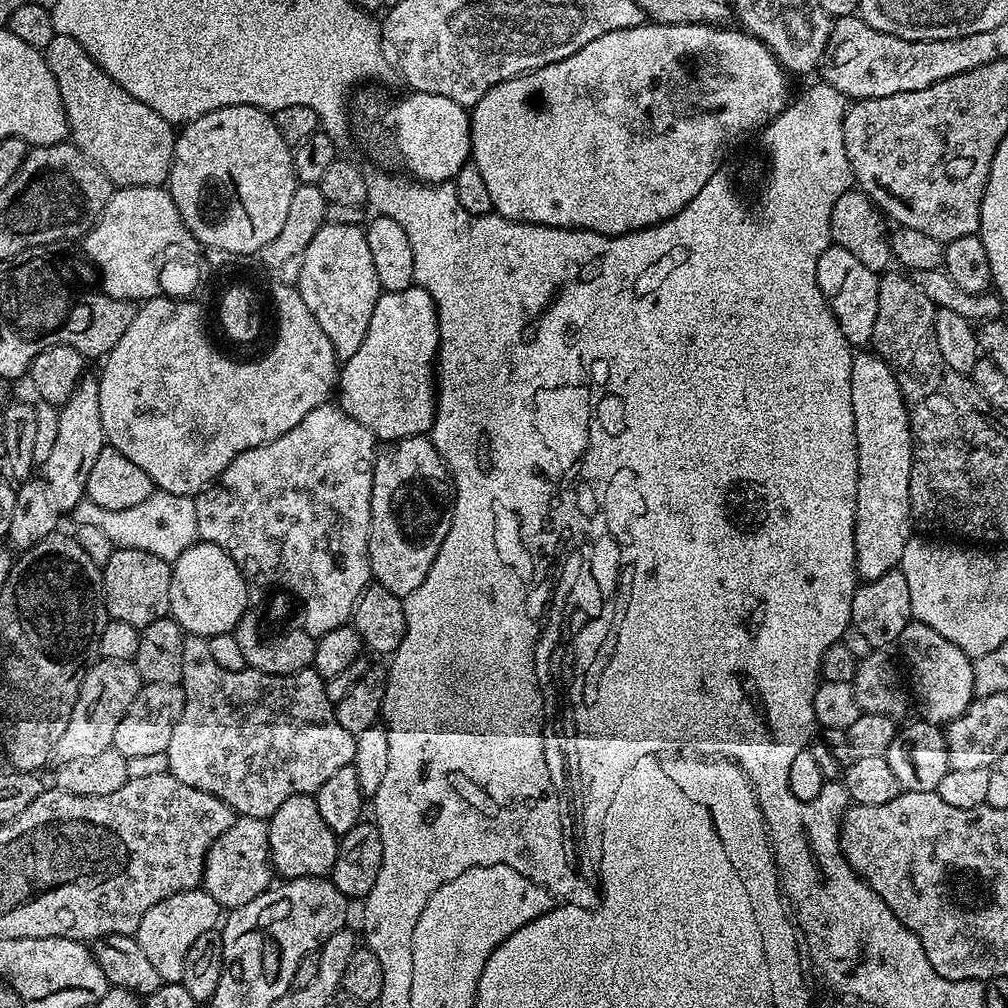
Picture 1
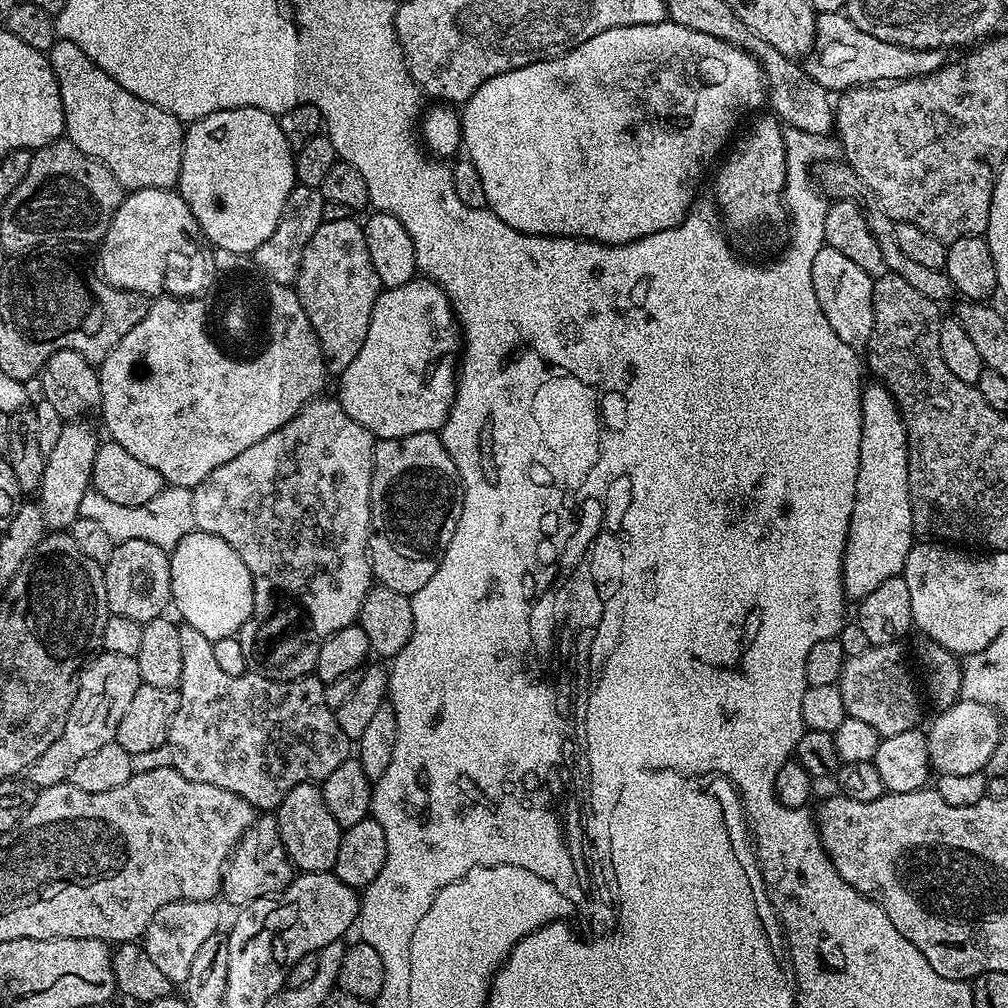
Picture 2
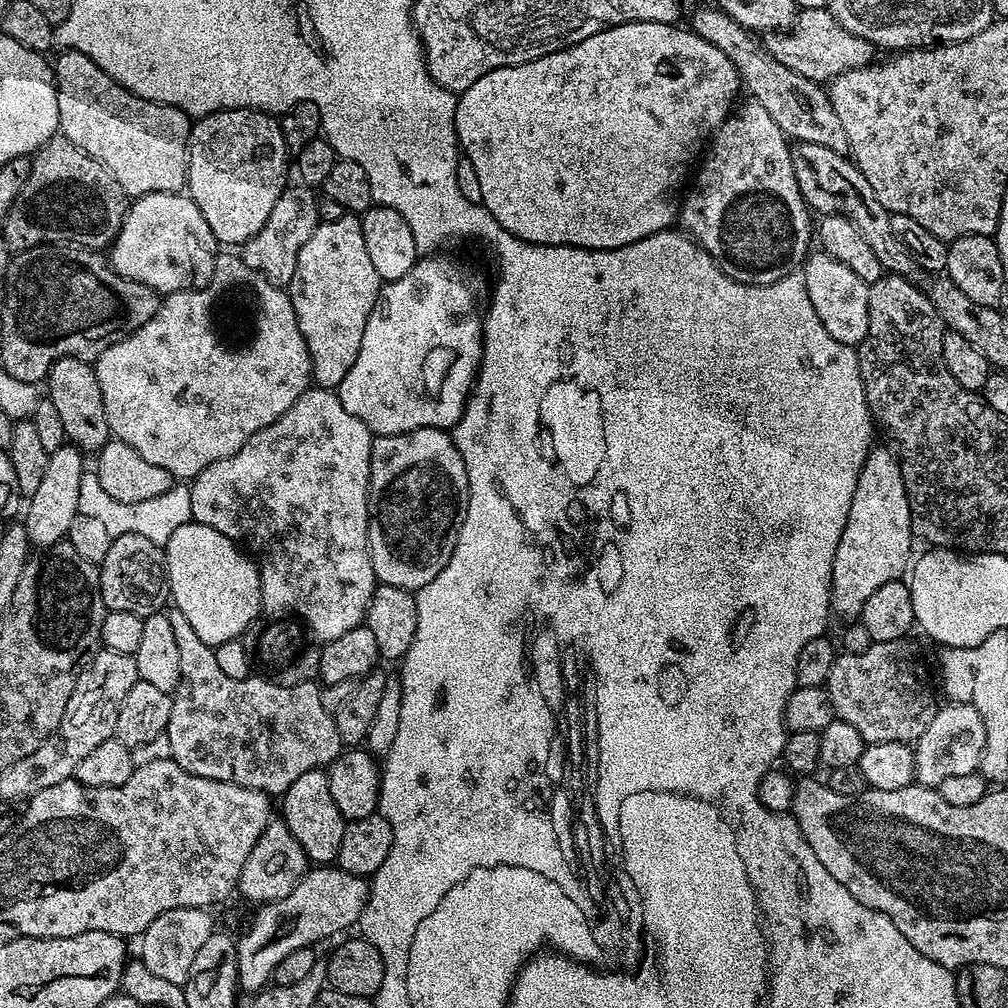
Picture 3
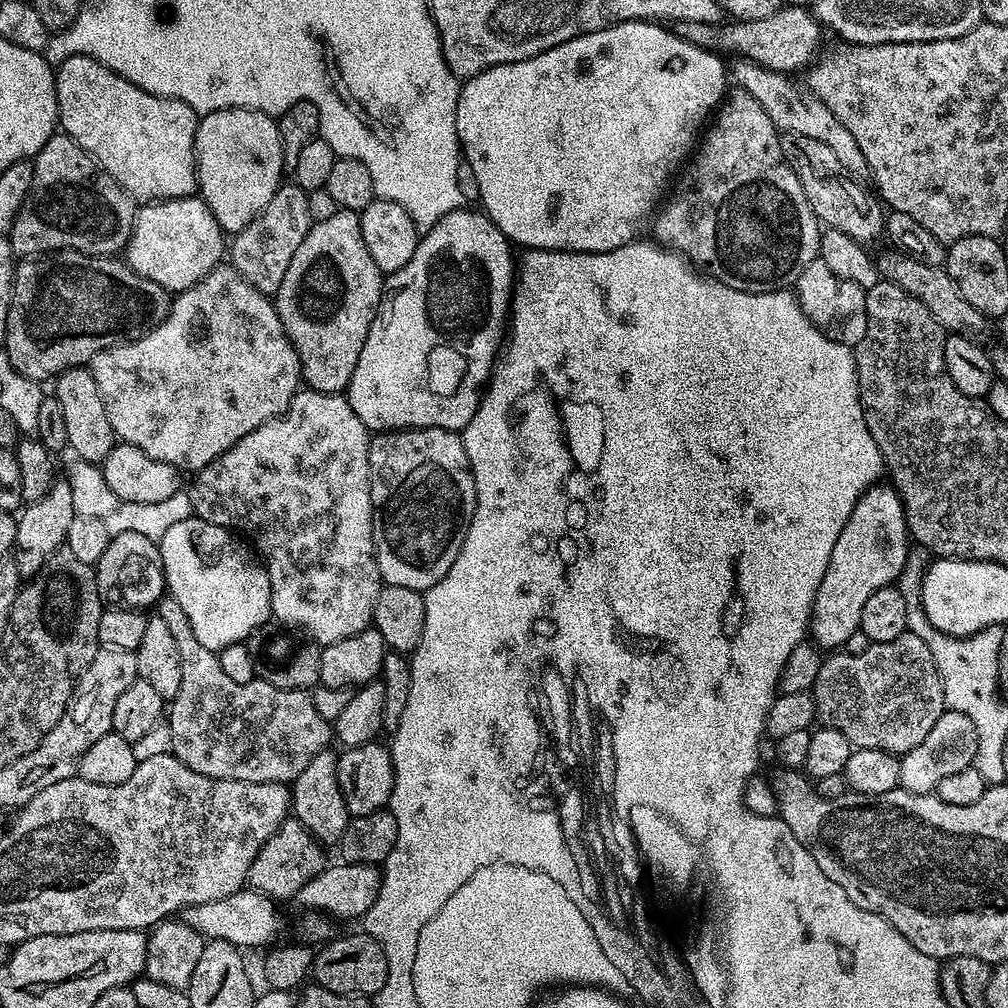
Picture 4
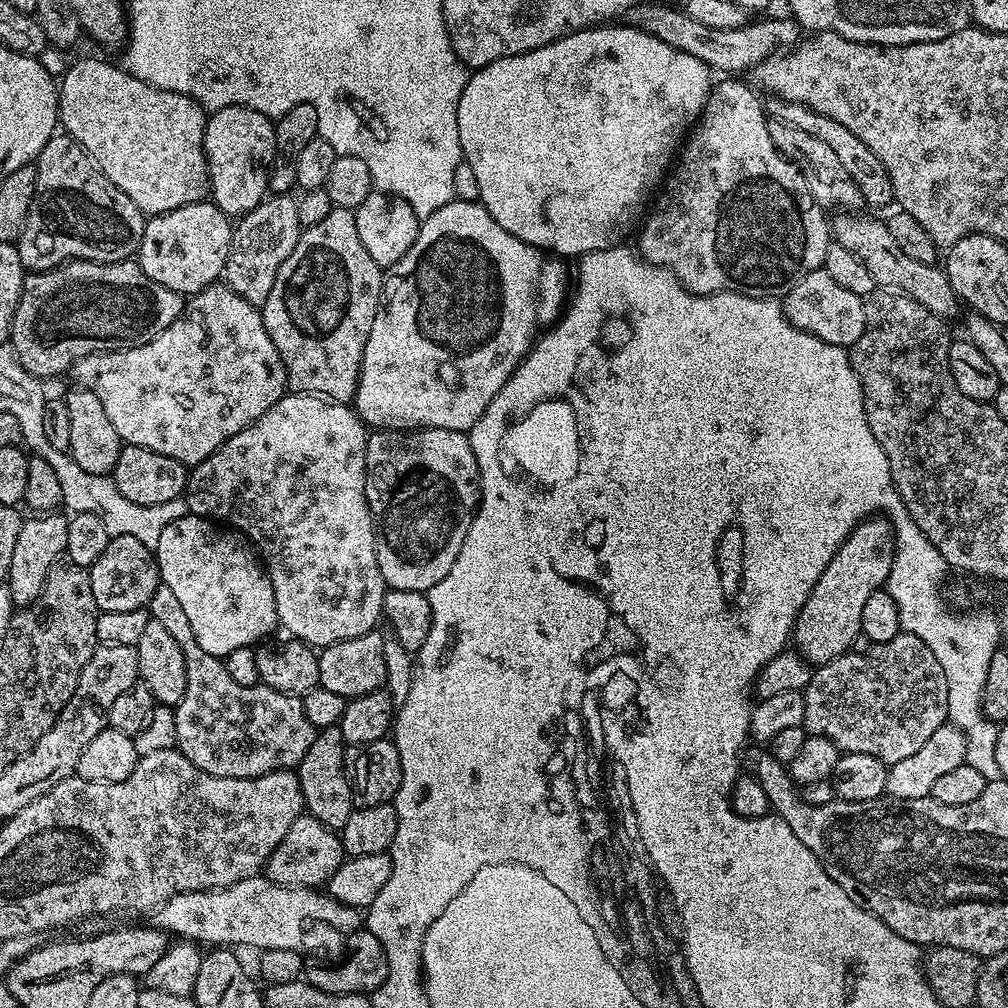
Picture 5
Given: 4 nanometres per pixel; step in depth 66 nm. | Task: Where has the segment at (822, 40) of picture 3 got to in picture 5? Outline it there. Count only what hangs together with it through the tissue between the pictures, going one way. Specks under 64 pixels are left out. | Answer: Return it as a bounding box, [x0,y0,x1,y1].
[652,2,802,74]

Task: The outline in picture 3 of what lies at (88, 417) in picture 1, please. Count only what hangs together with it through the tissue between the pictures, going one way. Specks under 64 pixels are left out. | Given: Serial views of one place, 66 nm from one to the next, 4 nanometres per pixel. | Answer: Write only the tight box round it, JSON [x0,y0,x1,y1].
[22,442,86,545]

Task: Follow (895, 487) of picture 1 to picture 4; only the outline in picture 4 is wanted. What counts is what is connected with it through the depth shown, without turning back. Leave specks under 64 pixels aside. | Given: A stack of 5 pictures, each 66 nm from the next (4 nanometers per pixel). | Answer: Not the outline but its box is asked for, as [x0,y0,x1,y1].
[810,482,910,649]

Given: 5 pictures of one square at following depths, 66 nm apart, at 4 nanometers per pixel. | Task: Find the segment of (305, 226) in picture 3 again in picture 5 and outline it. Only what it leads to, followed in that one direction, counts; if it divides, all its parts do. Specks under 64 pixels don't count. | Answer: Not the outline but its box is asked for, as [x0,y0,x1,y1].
[223,195,301,305]

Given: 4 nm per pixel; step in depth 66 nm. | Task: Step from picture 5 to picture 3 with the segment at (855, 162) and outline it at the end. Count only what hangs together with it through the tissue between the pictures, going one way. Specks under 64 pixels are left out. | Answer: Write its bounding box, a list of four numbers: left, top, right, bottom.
[690,6,848,152]

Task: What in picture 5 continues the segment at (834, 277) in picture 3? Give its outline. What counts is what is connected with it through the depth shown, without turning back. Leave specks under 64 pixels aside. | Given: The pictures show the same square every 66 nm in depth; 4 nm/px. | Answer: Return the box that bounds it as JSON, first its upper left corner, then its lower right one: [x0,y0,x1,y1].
[782,267,866,350]

